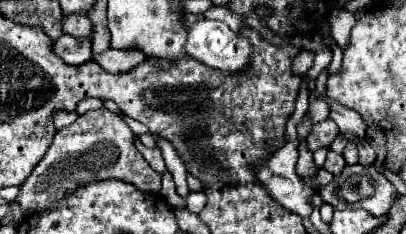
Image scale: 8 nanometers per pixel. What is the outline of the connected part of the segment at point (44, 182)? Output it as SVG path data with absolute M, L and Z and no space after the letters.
M102 108L78 116L76 122L56 132L52 146L40 164L36 164L16 200L24 208L24 216L28 216L38 208L50 208L60 196L68 196L80 184L108 178L136 184L144 192L160 192L160 174L134 148L134 134L128 124L114 112Z

